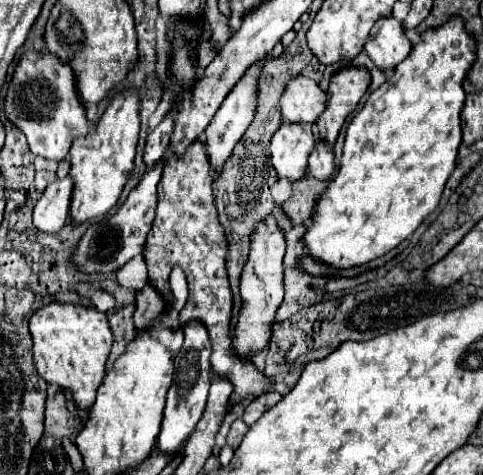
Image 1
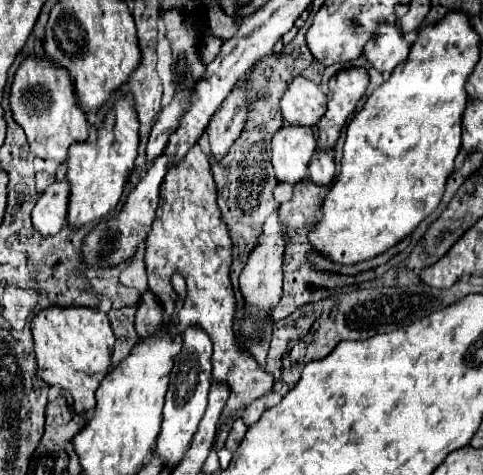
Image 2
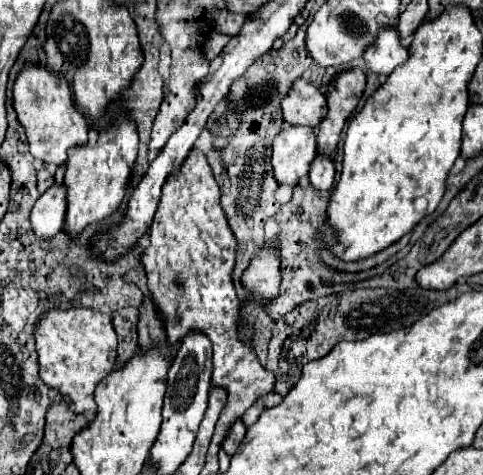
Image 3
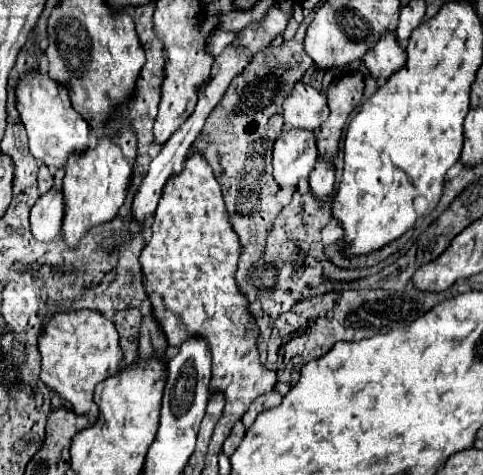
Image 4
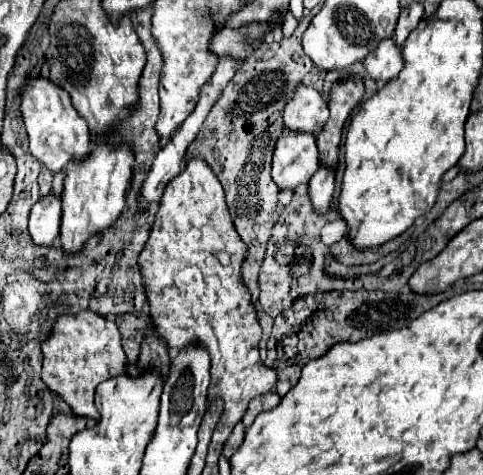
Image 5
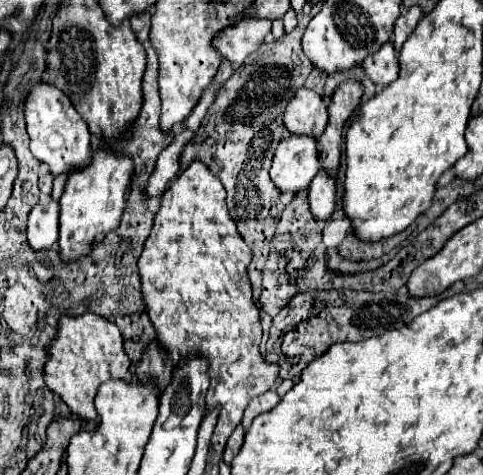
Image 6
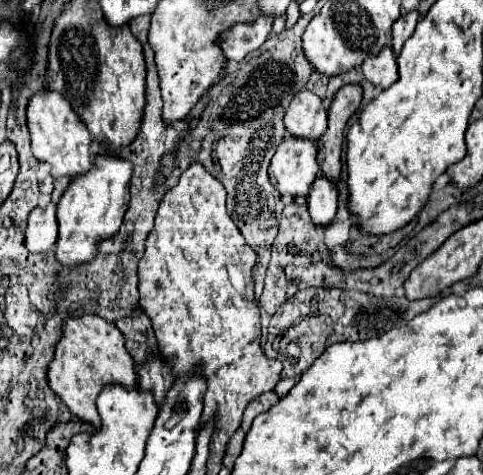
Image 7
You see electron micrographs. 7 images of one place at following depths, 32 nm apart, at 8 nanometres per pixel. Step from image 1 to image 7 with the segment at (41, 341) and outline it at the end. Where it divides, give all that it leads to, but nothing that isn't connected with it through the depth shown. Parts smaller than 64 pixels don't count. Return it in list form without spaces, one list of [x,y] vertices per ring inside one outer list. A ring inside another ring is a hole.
[[[84,314],[80,318],[68,318],[62,322],[62,336],[54,346],[54,360],[48,364],[48,386],[62,402],[70,408],[74,416],[100,428],[100,416],[96,410],[96,396],[104,384],[124,384],[136,386],[138,376],[134,370],[134,360],[124,348],[124,336],[114,322],[108,322],[94,314]]]

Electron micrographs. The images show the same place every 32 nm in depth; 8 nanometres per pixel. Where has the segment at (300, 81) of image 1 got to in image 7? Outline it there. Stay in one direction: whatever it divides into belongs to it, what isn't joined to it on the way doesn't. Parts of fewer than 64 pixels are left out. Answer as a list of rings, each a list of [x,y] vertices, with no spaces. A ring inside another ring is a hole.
[[[306,88],[300,90],[286,110],[284,126],[292,136],[318,140],[326,132],[326,108],[322,100]]]

